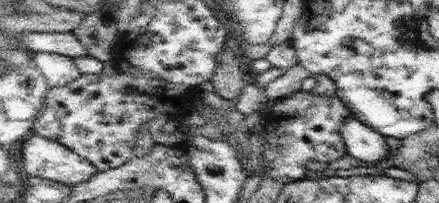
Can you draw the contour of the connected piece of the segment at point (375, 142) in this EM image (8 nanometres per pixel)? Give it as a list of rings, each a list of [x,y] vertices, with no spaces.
[[[358,116],[349,119],[344,129],[344,138],[349,147],[349,156],[352,156],[366,165],[383,164],[390,155],[388,136],[377,128],[370,127]]]

